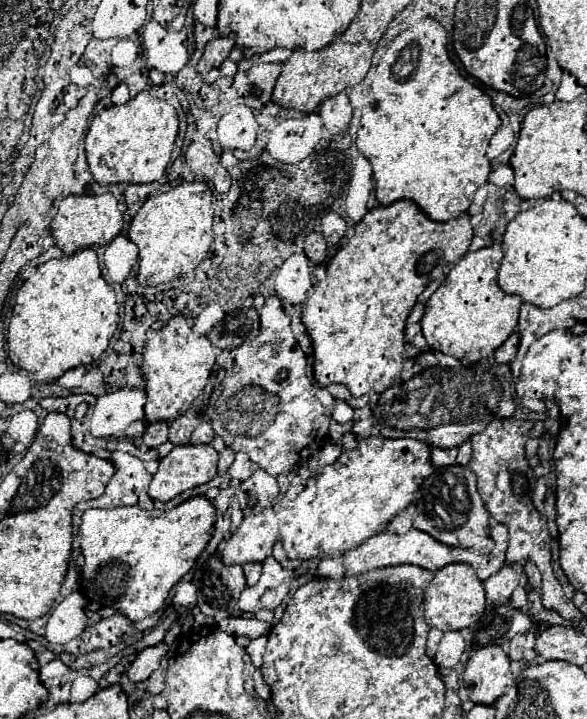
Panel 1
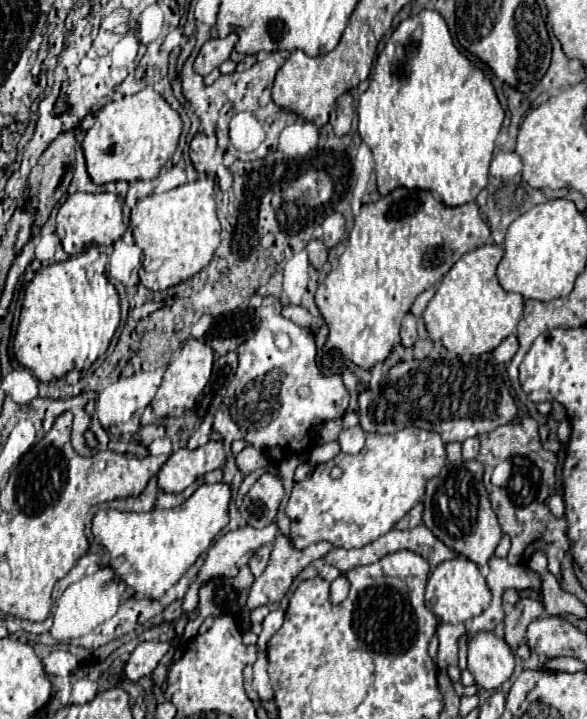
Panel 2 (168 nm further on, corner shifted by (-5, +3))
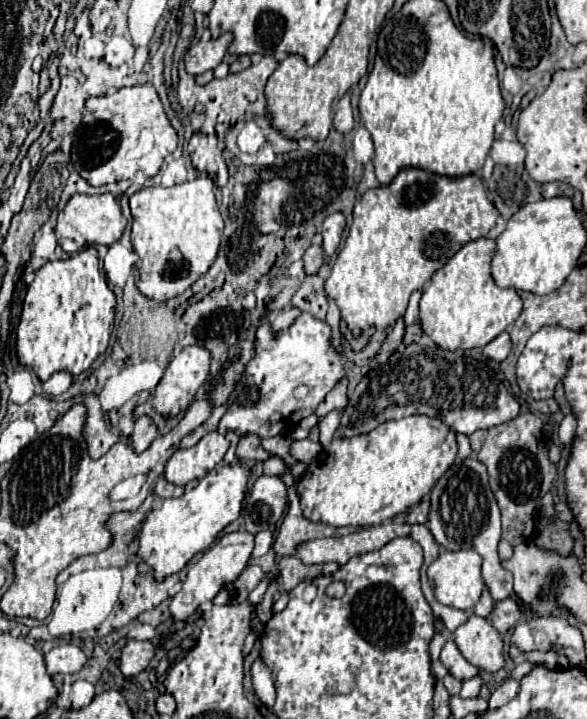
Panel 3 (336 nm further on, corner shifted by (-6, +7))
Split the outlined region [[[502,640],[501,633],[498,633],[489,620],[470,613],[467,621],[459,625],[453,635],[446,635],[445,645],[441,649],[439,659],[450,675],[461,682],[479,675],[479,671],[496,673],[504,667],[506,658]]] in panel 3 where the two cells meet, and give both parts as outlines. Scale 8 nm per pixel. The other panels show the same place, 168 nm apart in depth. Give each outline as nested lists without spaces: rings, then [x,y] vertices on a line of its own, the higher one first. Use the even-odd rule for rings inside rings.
[[[472,613],[453,633],[458,650],[479,671],[496,673],[504,667],[504,641],[501,633],[485,617]]]
[[[446,635],[445,645],[441,649],[439,659],[450,675],[461,682],[479,675],[478,668],[466,661],[466,658],[460,653],[452,635]]]

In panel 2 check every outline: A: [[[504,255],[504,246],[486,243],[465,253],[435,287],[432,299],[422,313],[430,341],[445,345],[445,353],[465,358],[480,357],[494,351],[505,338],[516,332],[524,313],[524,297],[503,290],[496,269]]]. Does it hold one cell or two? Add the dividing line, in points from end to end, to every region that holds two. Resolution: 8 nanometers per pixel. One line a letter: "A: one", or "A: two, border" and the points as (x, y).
A: one

